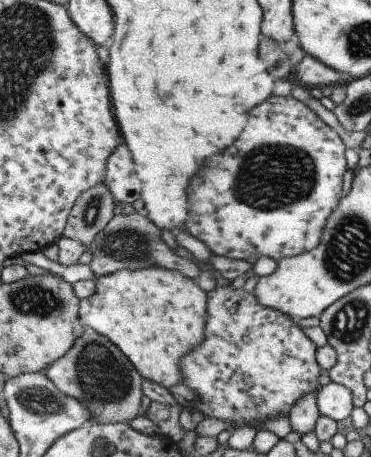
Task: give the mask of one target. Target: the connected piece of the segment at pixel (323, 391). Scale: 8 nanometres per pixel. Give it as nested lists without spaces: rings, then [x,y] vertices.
[[[329,382],[317,388],[316,407],[319,415],[330,417],[335,422],[342,421],[353,408],[352,395],[348,389]]]

